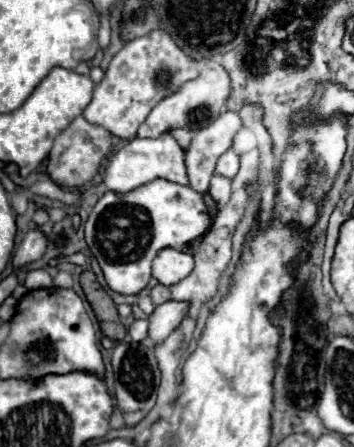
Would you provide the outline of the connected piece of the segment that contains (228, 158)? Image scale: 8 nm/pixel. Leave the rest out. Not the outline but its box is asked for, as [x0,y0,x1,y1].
[216,150,240,178]

